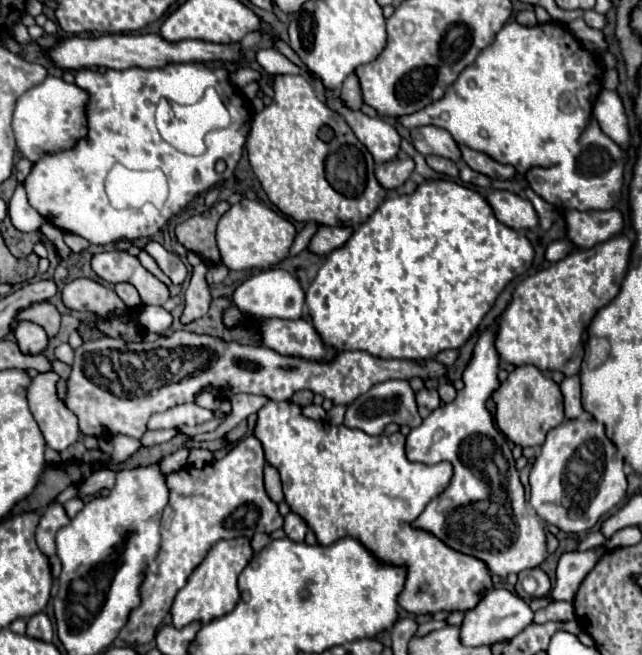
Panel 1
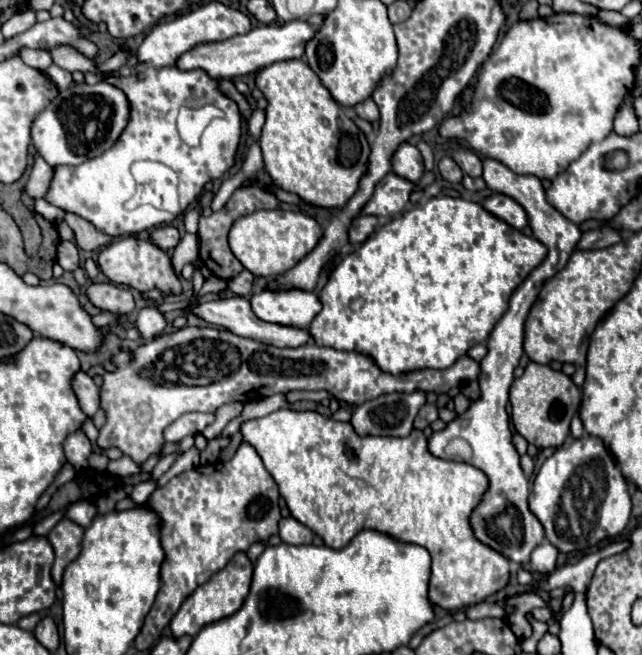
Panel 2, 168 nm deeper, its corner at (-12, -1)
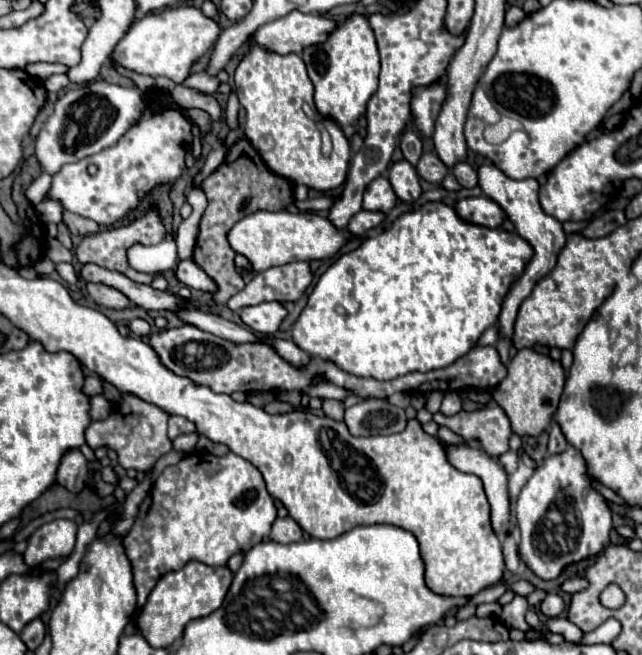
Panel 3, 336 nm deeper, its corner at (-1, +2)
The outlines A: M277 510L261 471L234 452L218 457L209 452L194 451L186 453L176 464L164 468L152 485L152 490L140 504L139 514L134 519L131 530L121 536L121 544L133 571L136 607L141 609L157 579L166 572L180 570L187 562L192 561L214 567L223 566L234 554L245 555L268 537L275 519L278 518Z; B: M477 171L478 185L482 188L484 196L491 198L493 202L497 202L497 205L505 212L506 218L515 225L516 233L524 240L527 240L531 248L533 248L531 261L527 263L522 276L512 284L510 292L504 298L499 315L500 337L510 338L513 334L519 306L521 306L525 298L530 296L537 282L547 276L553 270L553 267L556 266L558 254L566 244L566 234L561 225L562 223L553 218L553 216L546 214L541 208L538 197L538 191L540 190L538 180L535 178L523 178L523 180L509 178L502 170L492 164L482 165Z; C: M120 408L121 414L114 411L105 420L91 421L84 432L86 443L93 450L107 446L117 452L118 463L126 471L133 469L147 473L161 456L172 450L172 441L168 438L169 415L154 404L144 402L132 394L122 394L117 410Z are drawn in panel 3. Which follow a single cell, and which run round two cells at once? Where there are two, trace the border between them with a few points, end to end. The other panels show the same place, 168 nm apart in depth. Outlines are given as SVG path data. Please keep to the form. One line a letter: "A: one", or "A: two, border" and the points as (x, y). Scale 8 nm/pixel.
A: one
B: one
C: one

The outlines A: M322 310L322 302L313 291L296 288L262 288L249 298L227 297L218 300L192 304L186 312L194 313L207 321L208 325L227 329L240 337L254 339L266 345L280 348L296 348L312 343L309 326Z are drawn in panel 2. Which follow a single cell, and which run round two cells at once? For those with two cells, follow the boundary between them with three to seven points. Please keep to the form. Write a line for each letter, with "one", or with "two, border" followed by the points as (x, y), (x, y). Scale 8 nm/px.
A: two, border (249, 298), (250, 308), (259, 318), (273, 323), (305, 327), (307, 329)

